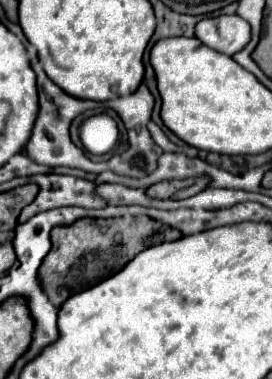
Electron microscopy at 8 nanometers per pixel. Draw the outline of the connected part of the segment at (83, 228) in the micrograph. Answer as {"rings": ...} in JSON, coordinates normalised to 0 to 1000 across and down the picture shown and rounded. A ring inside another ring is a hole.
{"rings":[[[478,570],[434,580],[301,575],[257,596],[206,596],[206,607],[191,607],[191,660],[169,670],[140,712],[140,739],[176,792],[213,813],[250,781],[309,760],[353,755],[382,734],[441,718],[507,665],[566,644],[596,644],[654,628],[669,628],[654,607],[596,586],[551,580],[537,570],[500,570],[500,575]],[[346,665],[353,665],[353,697],[338,686]]]}

